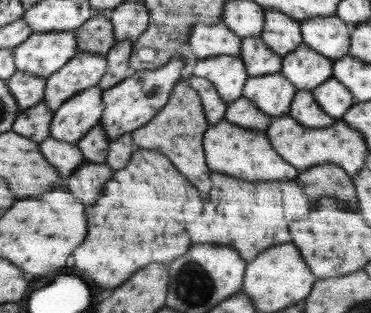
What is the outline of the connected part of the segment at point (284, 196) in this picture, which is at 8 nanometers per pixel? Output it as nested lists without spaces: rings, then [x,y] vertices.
[[[216,172],[212,182],[216,182],[216,190],[208,194],[208,206],[204,206],[204,214],[188,226],[188,234],[192,234],[192,242],[196,244],[226,244],[248,263],[270,246],[293,243],[290,224],[311,209],[295,180],[253,184]]]

